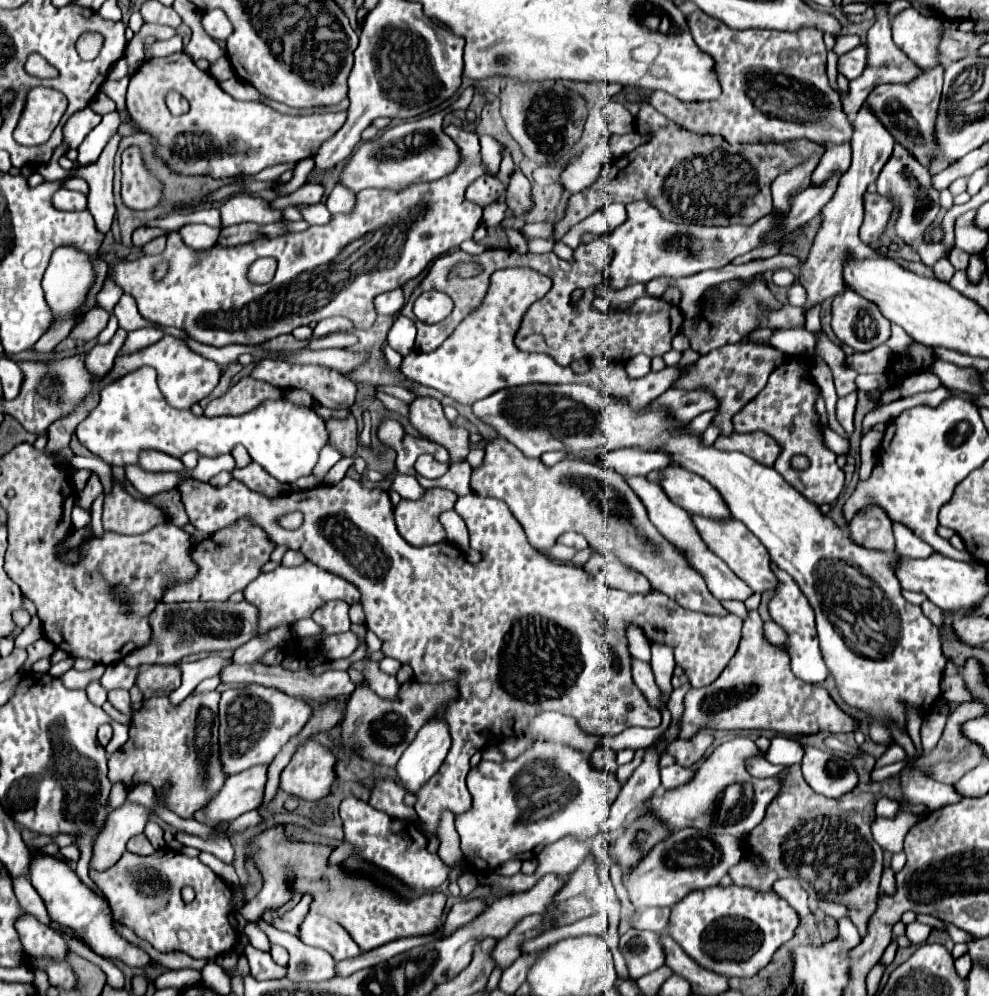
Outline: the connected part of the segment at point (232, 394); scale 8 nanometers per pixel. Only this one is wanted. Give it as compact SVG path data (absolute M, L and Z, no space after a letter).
M244 376L222 398L212 400L206 406L204 416L208 416L208 418L226 416L226 414L242 416L244 412L250 412L252 408L258 408L260 404L264 404L264 400L280 400L280 398L284 398L282 390L274 388L268 382Z

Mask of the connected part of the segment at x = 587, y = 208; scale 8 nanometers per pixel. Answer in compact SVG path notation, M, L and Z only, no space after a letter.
M648 104L640 106L636 114L636 124L638 124L638 132L652 132L652 140L644 146L638 146L630 154L616 158L610 164L610 174L598 176L598 180L590 188L570 196L564 218L554 222L552 240L560 240L560 236L564 236L572 226L576 226L580 220L588 218L596 210L608 206L610 202L628 204L634 200L650 202L662 212L666 220L680 222L680 224L692 222L692 224L706 224L706 226L730 226L730 224L750 226L752 222L768 216L772 210L772 198L770 198L772 180L778 174L788 172L798 162L806 160L812 152L822 152L822 148L818 144L812 144L812 140L794 140L794 142L788 142L788 146L784 144L730 146L722 136L696 134L686 128L680 128L680 124L668 120L666 116L660 116L660 112L656 112Z

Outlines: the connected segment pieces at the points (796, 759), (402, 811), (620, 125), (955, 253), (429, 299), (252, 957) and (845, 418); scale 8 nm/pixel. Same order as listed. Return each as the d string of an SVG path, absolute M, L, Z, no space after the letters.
M774 736L770 740L770 748L768 748L766 756L774 764L792 766L792 764L800 764L802 748L800 748L800 742L796 742L796 740L790 740L786 736Z
M380 780L376 788L372 790L370 804L378 810L384 810L388 816L398 818L398 820L416 820L414 808L404 804L404 790L394 784L394 780Z
M610 100L606 106L604 106L604 116L606 116L606 122L610 124L610 130L608 134L624 134L624 126L626 128L634 128L634 118L630 116L630 112L626 110L626 106L620 102L620 100Z
M954 248L954 250L950 252L950 256L948 256L948 260L952 262L952 266L954 266L956 270L966 270L966 268L968 268L968 258L970 258L970 254L960 252L960 248Z
M426 292L420 294L414 302L414 314L420 322L434 324L440 318L446 318L452 312L452 300L440 292Z
M248 946L244 950L248 964L250 964L250 976L256 980L272 980L272 978L284 978L286 968L278 966L268 952L256 950L254 946Z
M850 392L848 396L838 398L838 402L836 402L836 420L848 434L852 434L852 430L854 430L854 424L852 424L854 408L856 408L856 392Z

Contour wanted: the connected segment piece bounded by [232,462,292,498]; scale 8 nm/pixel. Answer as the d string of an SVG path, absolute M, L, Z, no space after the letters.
M252 462L252 464L246 466L246 468L238 468L238 470L234 470L232 476L238 478L238 480L242 480L252 492L260 492L260 494L264 494L264 496L272 496L272 498L282 496L282 494L288 494L288 492L292 490L290 484L282 484L282 482L278 482L278 480L272 478L266 470L262 470L256 462Z

